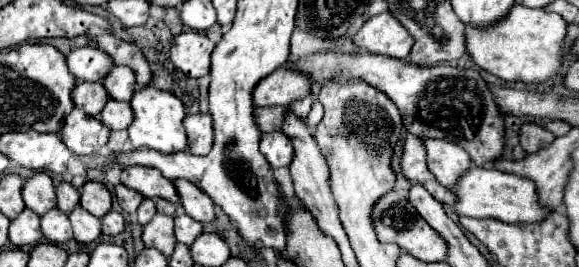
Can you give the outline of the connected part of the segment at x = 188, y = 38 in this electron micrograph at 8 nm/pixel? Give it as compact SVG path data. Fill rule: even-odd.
M182 32L172 42L170 60L188 78L202 78L210 72L210 54L214 46L216 44L204 32Z

